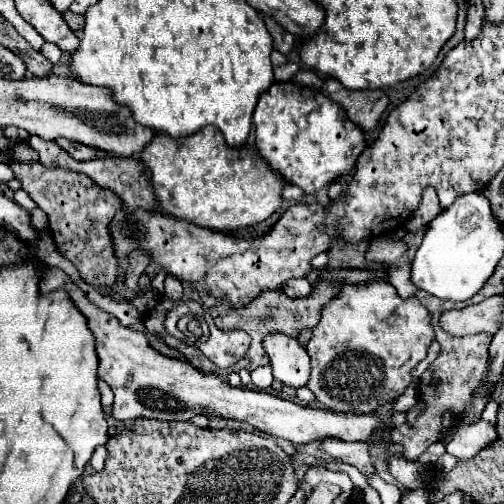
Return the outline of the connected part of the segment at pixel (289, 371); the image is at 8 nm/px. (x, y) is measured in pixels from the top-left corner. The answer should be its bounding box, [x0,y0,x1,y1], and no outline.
[264,333,310,387]

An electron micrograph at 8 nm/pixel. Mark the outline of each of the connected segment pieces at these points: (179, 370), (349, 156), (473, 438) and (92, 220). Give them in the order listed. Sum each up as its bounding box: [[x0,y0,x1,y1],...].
[[40,267,384,445],[254,83,364,195],[446,419,496,461],[10,161,122,289]]

